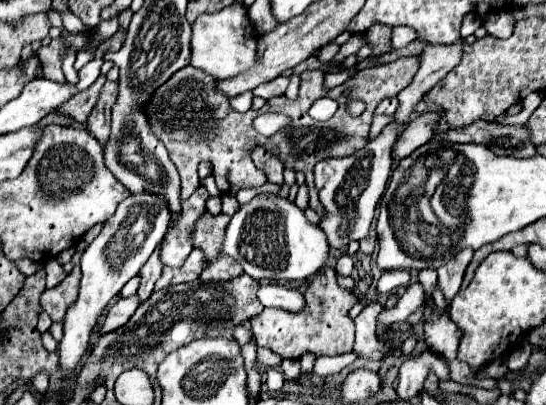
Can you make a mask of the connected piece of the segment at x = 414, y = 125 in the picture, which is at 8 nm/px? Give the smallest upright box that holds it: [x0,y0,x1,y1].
[391,114,439,162]

